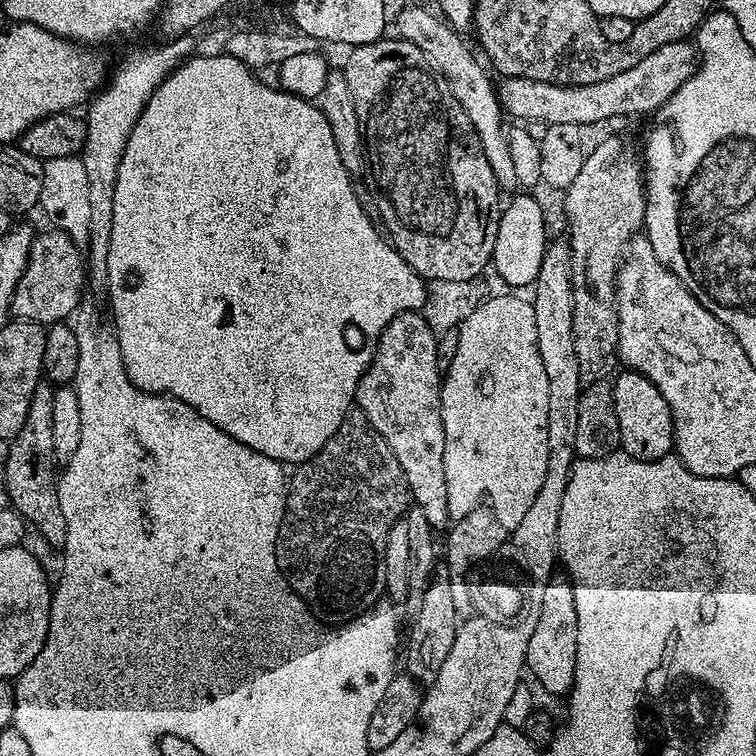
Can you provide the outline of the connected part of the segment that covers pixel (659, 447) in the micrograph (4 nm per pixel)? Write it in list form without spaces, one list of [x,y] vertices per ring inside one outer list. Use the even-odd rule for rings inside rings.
[[[624,370],[611,381],[614,414],[618,414],[620,448],[636,460],[660,460],[673,451],[672,415],[666,398],[641,372]]]

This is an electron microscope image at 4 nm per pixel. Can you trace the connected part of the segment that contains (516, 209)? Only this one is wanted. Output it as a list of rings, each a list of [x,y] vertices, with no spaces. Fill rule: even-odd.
[[[520,192],[509,205],[503,207],[500,214],[498,224],[498,234],[495,235],[494,250],[492,251],[492,268],[497,274],[514,290],[524,290],[526,286],[531,287],[538,276],[542,266],[542,258],[545,257],[545,250],[548,245],[548,237],[546,238],[546,218],[544,210],[539,202],[530,197],[529,193]]]

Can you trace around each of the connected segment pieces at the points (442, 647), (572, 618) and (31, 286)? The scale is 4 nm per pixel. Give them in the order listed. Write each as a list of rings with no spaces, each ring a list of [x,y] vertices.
[[[444,566],[434,568],[431,580],[419,593],[420,609],[416,612],[416,617],[412,620],[412,629],[409,630],[408,636],[406,632],[406,644],[408,640],[408,668],[407,675],[411,676],[418,685],[427,686],[434,682],[434,678],[438,678],[438,670],[442,670],[442,662],[446,662],[446,657],[450,654],[450,646],[454,646],[454,638],[458,627],[458,610],[454,606],[454,590],[452,589],[453,577],[448,576],[449,569]]]
[[[553,579],[553,584],[543,585],[544,593],[540,596],[540,613],[534,616],[534,634],[530,634],[530,642],[526,646],[524,666],[527,675],[532,675],[552,696],[567,697],[572,691],[574,670],[576,669],[576,655],[578,654],[578,606],[574,606],[574,590],[567,579]]]
[[[47,231],[35,233],[28,265],[14,290],[11,307],[15,319],[33,320],[45,326],[63,322],[86,292],[86,260],[81,245],[75,244],[64,232]]]

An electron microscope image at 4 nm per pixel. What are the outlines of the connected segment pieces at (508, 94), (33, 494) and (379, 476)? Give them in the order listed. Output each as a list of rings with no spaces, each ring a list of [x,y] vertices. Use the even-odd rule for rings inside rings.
[[[688,40],[670,42],[670,46],[662,46],[659,50],[654,50],[647,58],[642,58],[642,62],[635,63],[630,70],[625,70],[622,74],[617,74],[606,81],[593,82],[589,85],[556,85],[550,82],[532,81],[530,78],[514,77],[505,79],[499,85],[498,95],[500,106],[509,117],[512,116],[516,122],[533,120],[534,122],[554,123],[576,123],[581,126],[587,124],[600,124],[603,120],[612,120],[615,116],[644,116],[655,113],[661,108],[670,97],[675,94],[696,71],[698,63],[698,53]]]
[[[51,383],[37,384],[30,398],[30,410],[26,410],[26,422],[22,422],[22,430],[18,430],[16,437],[10,441],[8,456],[2,461],[2,478],[6,482],[9,505],[15,508],[31,527],[33,524],[40,531],[41,538],[50,547],[60,550],[66,542],[66,518],[62,518],[58,502],[58,461],[54,454],[54,434],[50,434],[54,411],[53,391]]]
[[[361,412],[359,415],[349,416],[348,420],[344,421],[344,427],[340,428],[340,434],[328,444],[320,456],[316,457],[316,460],[307,466],[299,465],[293,472],[296,473],[293,476],[291,473],[286,484],[284,520],[280,524],[280,538],[279,540],[272,539],[273,544],[276,545],[276,560],[280,564],[277,575],[280,575],[281,580],[284,580],[284,585],[288,591],[292,592],[292,596],[300,601],[304,612],[309,612],[313,608],[319,611],[321,616],[326,615],[329,619],[341,619],[345,615],[351,615],[351,612],[367,611],[385,593],[385,542],[388,531],[405,515],[410,504],[408,483],[402,474],[402,466],[398,466],[398,458],[394,458],[390,446],[386,446],[386,442],[374,430],[374,426],[368,421],[366,414]]]

